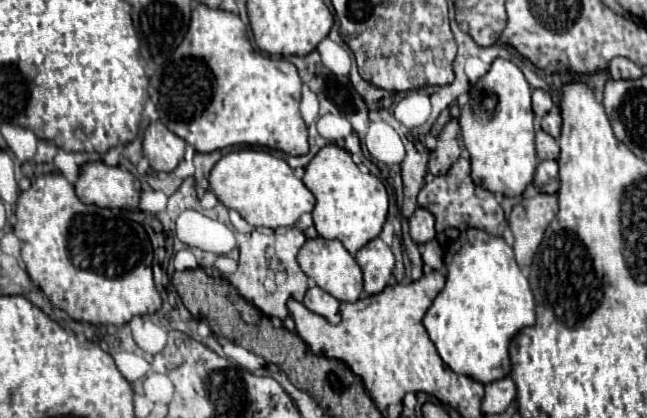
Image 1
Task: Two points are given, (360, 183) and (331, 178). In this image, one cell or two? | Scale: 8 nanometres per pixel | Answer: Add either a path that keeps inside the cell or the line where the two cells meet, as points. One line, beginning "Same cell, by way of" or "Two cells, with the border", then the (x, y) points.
Same cell, by way of (345, 183)

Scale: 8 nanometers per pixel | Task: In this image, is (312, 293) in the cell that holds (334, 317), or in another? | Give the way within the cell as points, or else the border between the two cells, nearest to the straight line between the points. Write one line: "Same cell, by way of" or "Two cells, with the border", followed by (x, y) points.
Same cell, by way of (333, 318)

